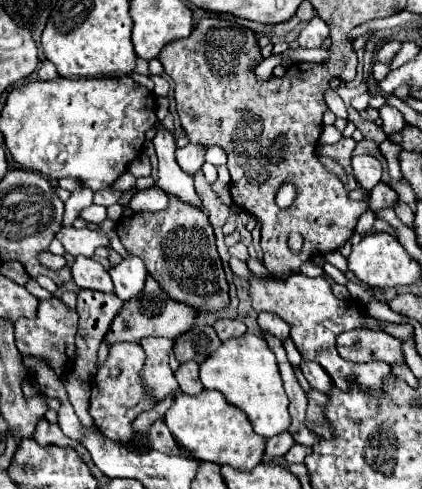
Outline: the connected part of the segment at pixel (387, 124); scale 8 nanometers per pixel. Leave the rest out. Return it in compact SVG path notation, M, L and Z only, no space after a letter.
M382 106L380 108L380 118L382 118L382 130L386 134L394 134L394 132L400 132L404 126L406 126L406 120L404 116L392 108L392 106Z

